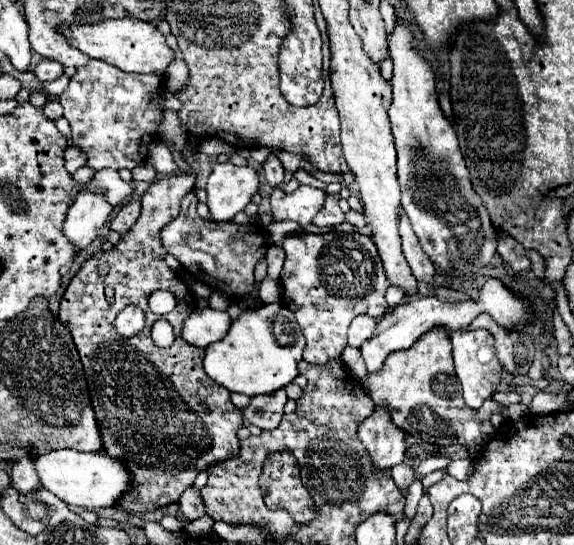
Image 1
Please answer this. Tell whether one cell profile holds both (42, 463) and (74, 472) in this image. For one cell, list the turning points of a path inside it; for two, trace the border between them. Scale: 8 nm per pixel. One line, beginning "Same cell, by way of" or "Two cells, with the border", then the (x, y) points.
Same cell, by way of (58, 468)

